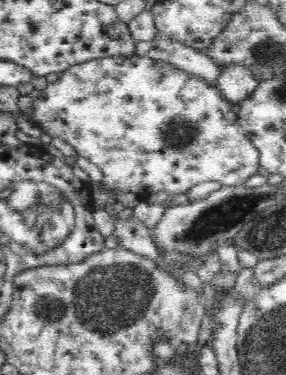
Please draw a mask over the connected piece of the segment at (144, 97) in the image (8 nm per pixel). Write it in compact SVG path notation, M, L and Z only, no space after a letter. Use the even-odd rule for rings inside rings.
M104 57L73 65L59 74L58 79L48 83L41 93L41 97L33 101L31 119L41 126L42 132L50 136L59 136L70 143L77 153L87 157L94 165L102 170L102 179L98 183L91 183L91 194L94 205L105 208L114 204L120 193L136 193L142 202L152 198L170 199L180 193L186 193L191 187L203 181L216 181L220 186L235 186L245 183L252 175L258 174L259 149L250 138L240 131L237 114L233 103L228 101L216 81L208 81L183 69L178 69L166 61L154 61L146 57Z

